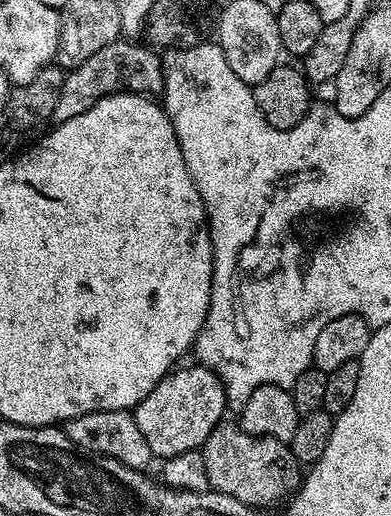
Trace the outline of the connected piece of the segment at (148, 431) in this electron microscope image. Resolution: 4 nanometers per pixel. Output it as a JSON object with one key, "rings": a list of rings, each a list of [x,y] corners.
{"rings":[[[194,366],[172,370],[133,409],[137,429],[141,429],[152,456],[160,460],[200,450],[209,433],[213,433],[218,423],[224,422],[226,415],[223,414],[228,414],[222,381],[208,367]]]}

